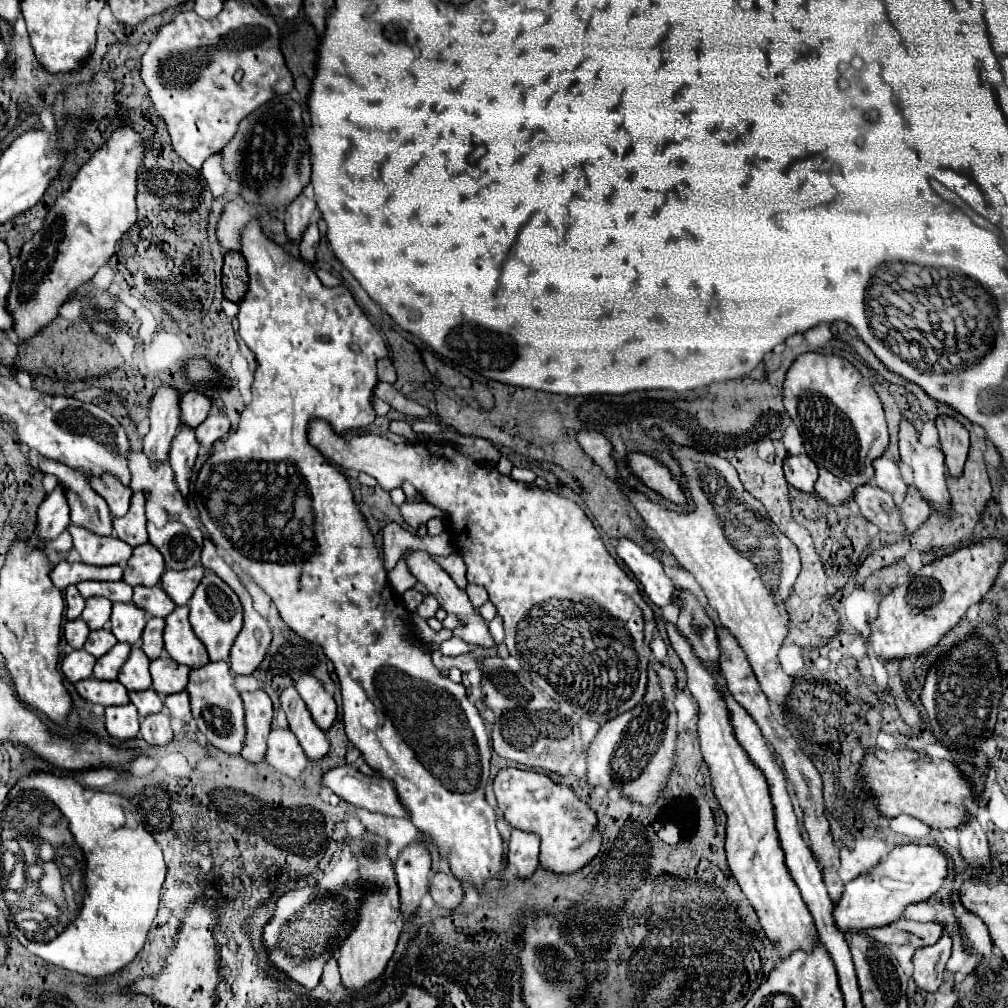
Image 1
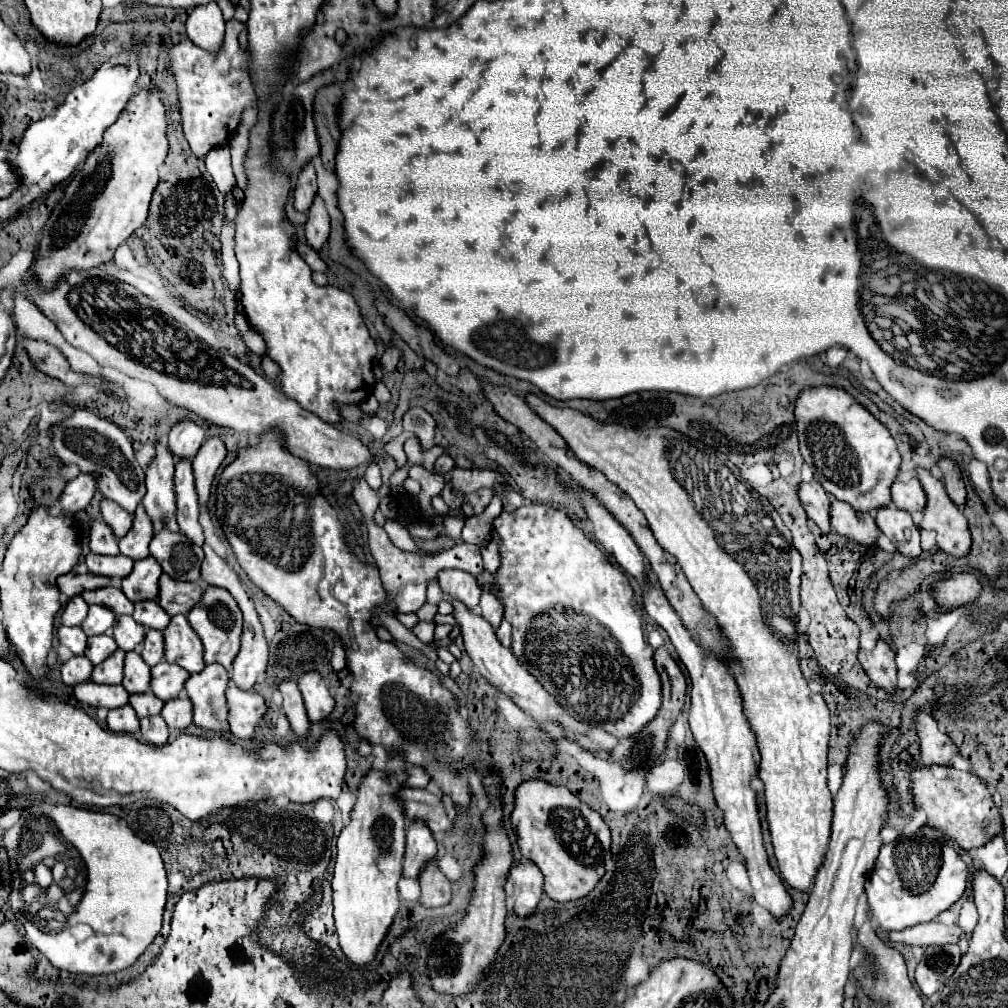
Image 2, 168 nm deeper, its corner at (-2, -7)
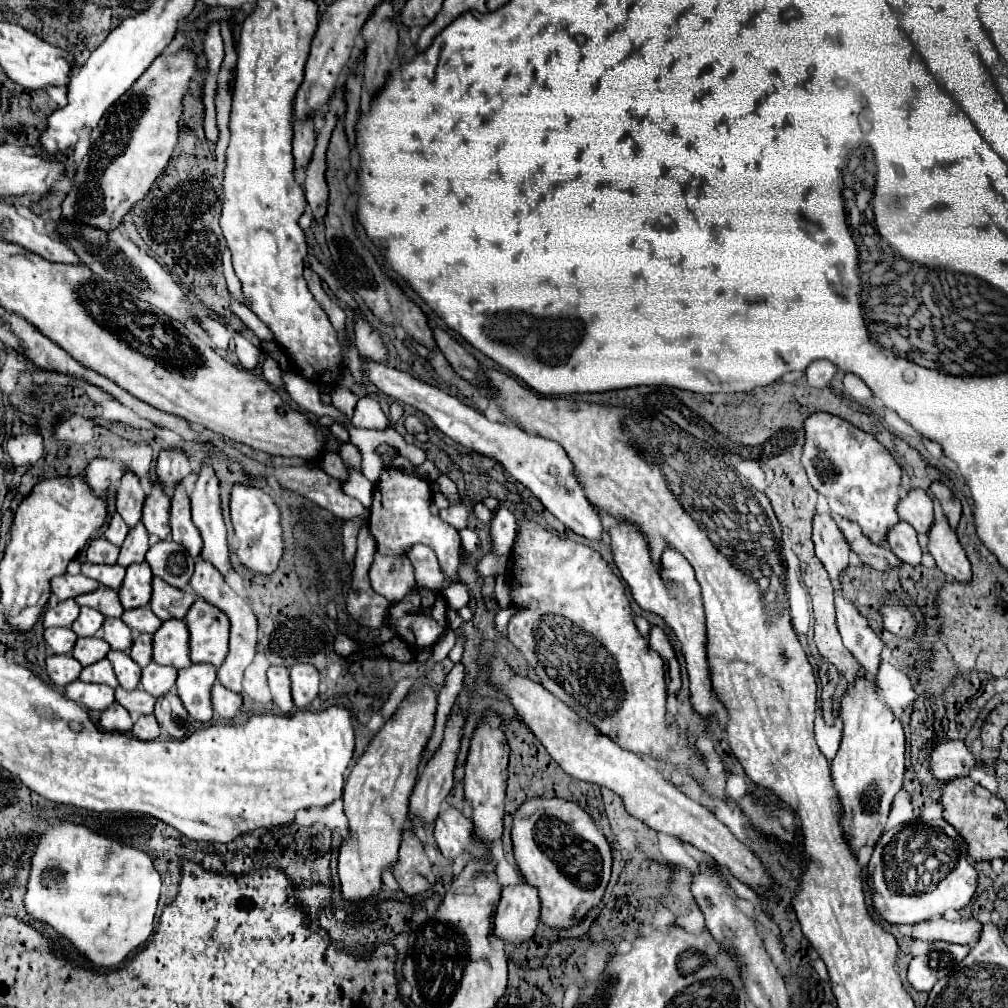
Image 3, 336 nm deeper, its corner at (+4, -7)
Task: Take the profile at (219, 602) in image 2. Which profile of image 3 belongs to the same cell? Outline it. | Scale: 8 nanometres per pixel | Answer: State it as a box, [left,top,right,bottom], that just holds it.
[185,598,229,666]

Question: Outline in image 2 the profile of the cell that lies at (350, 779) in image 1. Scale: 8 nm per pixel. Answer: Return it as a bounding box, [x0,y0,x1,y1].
[399,788,453,834]

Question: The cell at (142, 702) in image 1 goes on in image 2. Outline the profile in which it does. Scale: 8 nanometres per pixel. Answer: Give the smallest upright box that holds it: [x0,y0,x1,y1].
[129,692,163,718]

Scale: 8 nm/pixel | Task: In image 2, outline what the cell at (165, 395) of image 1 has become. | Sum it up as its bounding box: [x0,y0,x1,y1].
[143,444,175,522]

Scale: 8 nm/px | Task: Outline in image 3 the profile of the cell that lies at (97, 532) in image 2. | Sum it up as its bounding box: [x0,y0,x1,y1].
[87,538,119,564]

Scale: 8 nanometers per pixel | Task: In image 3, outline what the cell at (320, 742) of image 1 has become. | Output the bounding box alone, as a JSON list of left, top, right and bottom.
[267,666,293,714]

